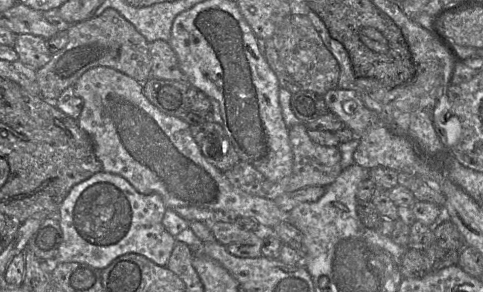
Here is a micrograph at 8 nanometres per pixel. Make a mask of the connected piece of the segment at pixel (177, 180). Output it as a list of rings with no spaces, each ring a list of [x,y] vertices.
[[[95,67],[83,73],[73,89],[83,101],[77,123],[90,136],[95,156],[101,162],[103,171],[122,176],[141,194],[159,194],[169,209],[196,207],[224,213],[232,221],[249,217],[255,219],[265,233],[281,222],[288,222],[289,212],[281,210],[274,200],[253,196],[234,187],[223,172],[203,156],[190,132],[190,125],[154,106],[143,94],[142,83],[113,68]]]

